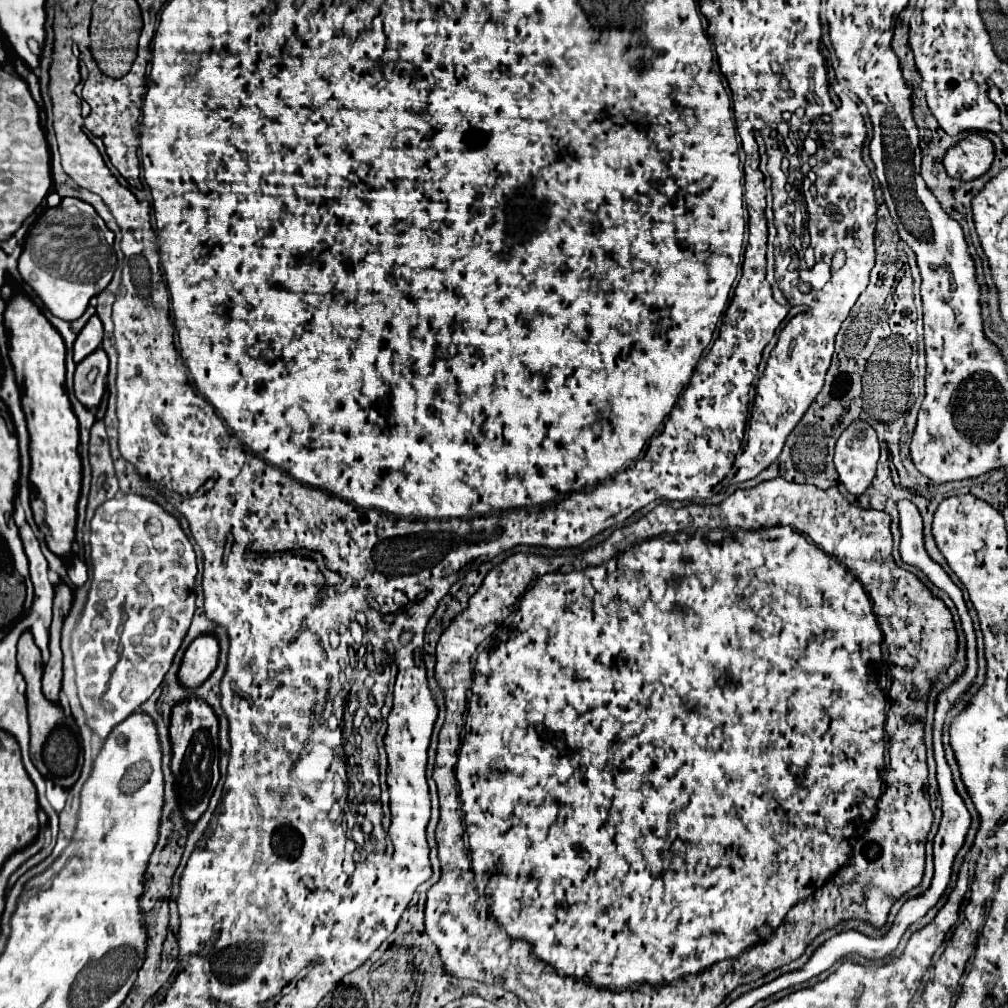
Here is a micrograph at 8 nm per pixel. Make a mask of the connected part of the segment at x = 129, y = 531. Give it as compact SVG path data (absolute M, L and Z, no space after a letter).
M116 495L114 499L102 503L92 519L92 535L90 535L90 545L92 545L92 585L88 591L88 599L86 605L80 613L80 619L72 631L72 659L74 659L74 669L76 669L76 685L78 685L78 697L80 703L84 707L86 713L86 723L90 725L90 729L100 737L106 739L110 735L110 731L122 723L128 715L132 715L146 699L150 699L150 695L158 689L158 685L162 683L164 675L170 669L170 663L178 651L178 647L182 645L184 635L188 633L192 615L194 615L194 579L196 579L196 555L194 549L188 541L188 537L184 535L180 523L166 513L160 505L156 505L154 501L142 497L142 495Z

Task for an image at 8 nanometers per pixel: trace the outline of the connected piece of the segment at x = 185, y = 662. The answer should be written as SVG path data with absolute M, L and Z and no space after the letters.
M202 635L186 649L178 671L178 681L186 689L196 689L210 677L210 673L216 669L216 663L218 641L212 635Z

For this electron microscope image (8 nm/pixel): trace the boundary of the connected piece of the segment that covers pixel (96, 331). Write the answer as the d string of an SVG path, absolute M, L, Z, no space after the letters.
M94 315L84 325L84 329L80 331L80 335L78 335L76 343L74 343L74 361L80 363L86 355L96 351L100 347L100 343L102 343L102 337L104 337L102 321L98 319L98 315Z

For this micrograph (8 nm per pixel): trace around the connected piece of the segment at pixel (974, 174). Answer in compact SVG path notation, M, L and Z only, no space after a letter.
M982 135L962 139L950 147L944 157L946 173L958 181L974 181L982 177L994 161L994 145Z

